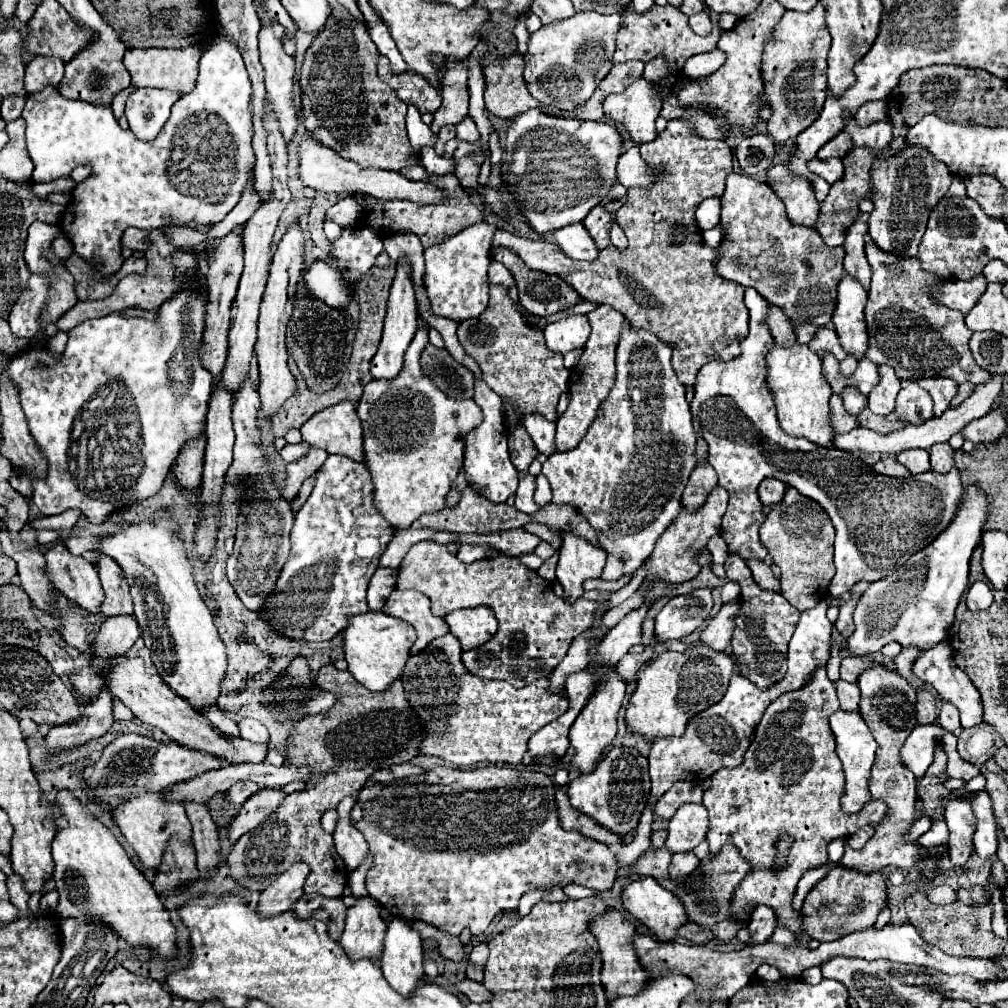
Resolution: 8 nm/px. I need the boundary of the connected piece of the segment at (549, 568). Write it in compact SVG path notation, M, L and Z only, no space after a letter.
M556 552L552 557L545 561L545 563L538 569L539 576L553 582L556 579L555 570L558 563L559 554Z

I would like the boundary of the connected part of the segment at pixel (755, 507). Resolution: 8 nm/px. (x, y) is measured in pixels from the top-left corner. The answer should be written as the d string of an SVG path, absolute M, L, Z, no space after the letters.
M745 289L745 305L749 309L749 335L741 339L741 355L737 355L731 361L709 361L703 365L695 379L695 399L691 401L691 415L693 415L693 427L697 433L703 435L703 439L709 445L709 465L717 471L719 485L727 489L729 493L729 505L721 521L721 537L725 539L729 553L737 553L743 559L749 557L767 557L767 549L759 541L759 527L765 519L761 513L763 505L757 497L757 487L765 477L777 477L783 483L789 483L789 487L799 489L803 495L815 499L831 517L837 537L835 537L835 567L837 573L829 585L829 595L833 603L849 591L859 581L877 581L881 577L887 577L895 573L905 561L917 553L919 549L927 547L953 519L957 501L961 495L961 479L959 469L953 467L949 473L937 473L937 471L925 471L919 475L911 475L907 479L895 479L889 475L879 475L873 469L867 469L867 463L863 463L859 457L839 451L835 447L821 447L811 443L805 437L789 435L781 429L777 417L775 417L775 403L771 401L771 393L765 385L763 377L763 353L771 349L773 337L769 335L769 329L765 325L767 315L767 301L755 291Z

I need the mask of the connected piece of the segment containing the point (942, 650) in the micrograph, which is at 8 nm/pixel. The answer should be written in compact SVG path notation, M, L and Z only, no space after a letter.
M941 641L933 648L922 653L913 665L913 673L925 684L931 684L945 701L951 701L961 713L961 727L971 729L979 725L983 718L981 696L970 679L961 671L954 662L953 650L947 641Z

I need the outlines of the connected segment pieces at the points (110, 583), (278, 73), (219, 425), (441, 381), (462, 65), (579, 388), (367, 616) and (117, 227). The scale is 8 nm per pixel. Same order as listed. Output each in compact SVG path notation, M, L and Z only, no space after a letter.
M99 555L97 571L99 571L103 591L105 591L105 601L99 607L101 615L105 615L105 617L133 615L133 603L129 597L127 581L125 581L123 571L117 567L117 563L107 555Z
M261 25L259 31L259 51L261 51L261 65L265 69L265 85L267 97L271 97L275 105L275 115L279 119L279 127L283 131L285 141L289 141L299 125L291 103L291 87L293 87L293 71L295 61L291 55L285 53L281 41L273 33L273 25Z
M215 381L213 393L209 399L209 411L207 411L207 423L205 423L205 435L207 435L207 451L205 451L205 467L203 467L203 491L207 493L207 501L219 501L219 493L225 481L225 473L233 461L233 425L231 425L231 393L221 385L221 381Z
M427 345L421 353L421 369L423 375L429 373L429 379L435 387L443 389L443 393L451 399L471 399L473 393L473 373L457 363L447 349L439 349L435 345Z
M449 61L443 75L443 85L441 85L443 103L435 111L435 119L431 123L433 133L437 133L439 127L443 125L459 123L461 117L467 115L467 107L469 107L467 81L469 81L467 61Z
M599 305L587 317L591 325L591 335L589 335L589 341L585 343L585 353L581 355L579 363L571 369L569 407L563 415L559 415L559 421L557 421L557 435L555 435L557 451L569 451L579 445L579 441L585 437L587 429L595 421L599 407L603 405L605 397L615 385L615 349L619 341L619 329L623 327L625 317L611 305Z
M367 611L361 615L353 615L347 619L347 627L343 629L343 649L347 671L367 689L383 691L391 685L393 679L399 679L403 665L409 657L409 649L415 641L415 629L407 621L391 617L383 611Z
M219 37L203 53L195 91L181 97L171 89L145 87L145 89L135 89L129 95L125 103L125 117L129 121L129 129L137 137L131 131L123 131L119 127L111 107L107 105L91 105L85 101L79 103L79 101L63 99L55 85L45 85L41 91L29 93L23 109L23 119L27 121L27 131L25 131L27 151L35 165L33 181L48 183L70 176L77 165L91 165L93 169L91 175L77 184L72 191L73 201L65 209L63 219L59 221L63 225L61 227L63 233L73 243L75 253L87 259L103 275L111 275L123 263L119 241L127 227L159 229L163 225L219 223L237 205L241 191L249 179L247 169L255 163L253 149L251 149L253 125L251 125L249 97L251 97L251 81L243 57L239 55L239 49L227 43L223 37Z

